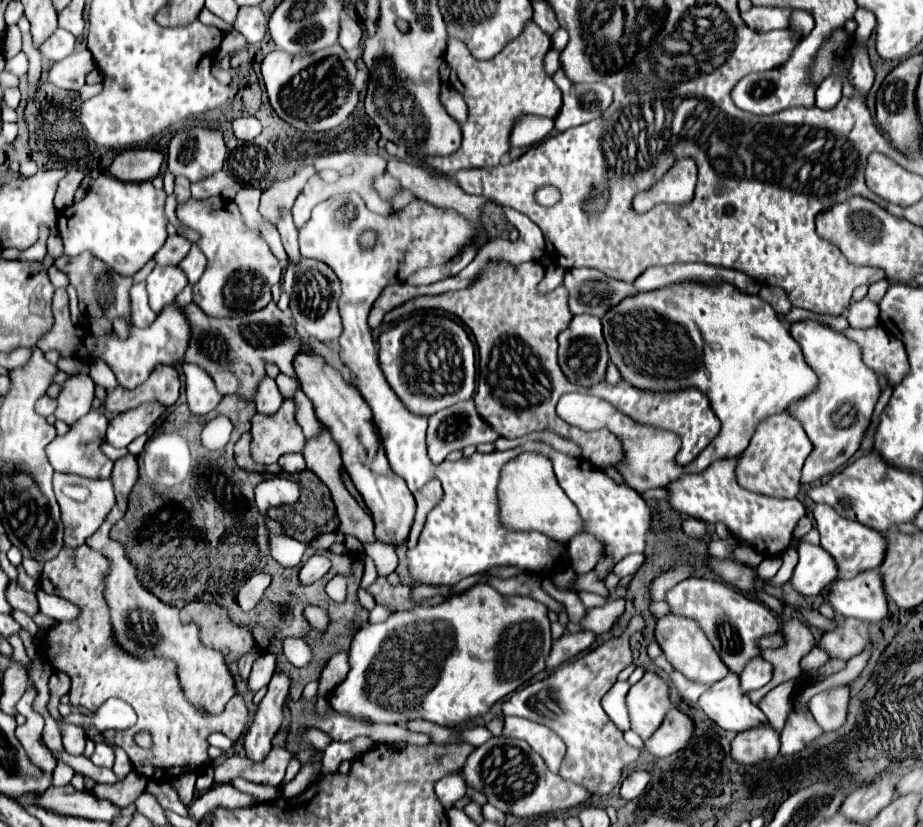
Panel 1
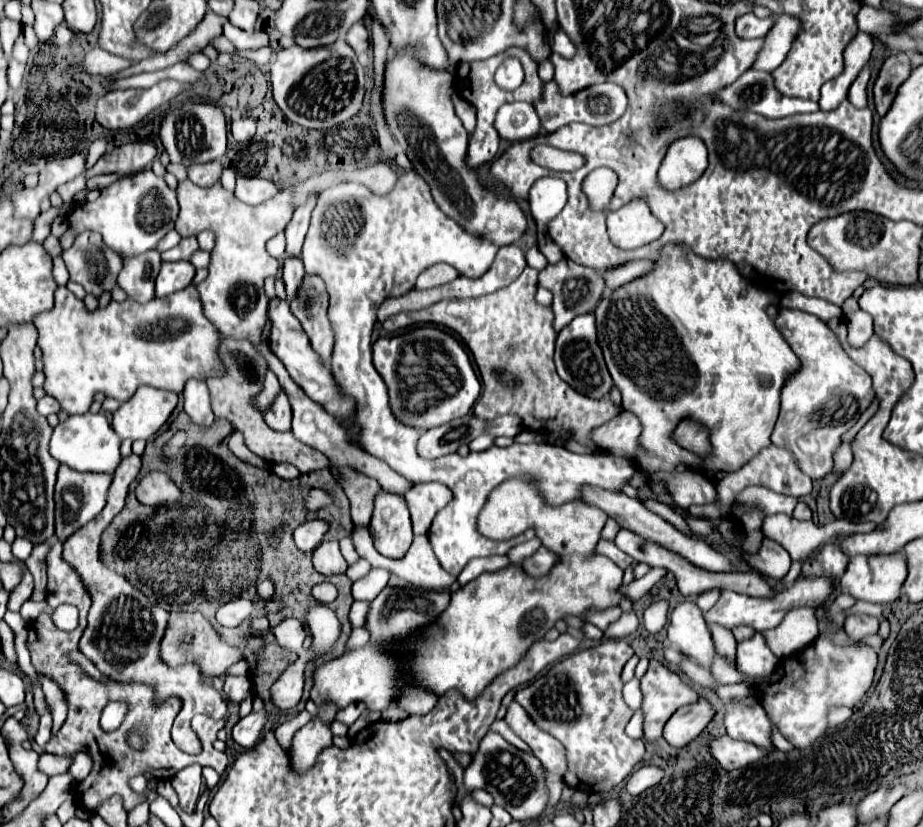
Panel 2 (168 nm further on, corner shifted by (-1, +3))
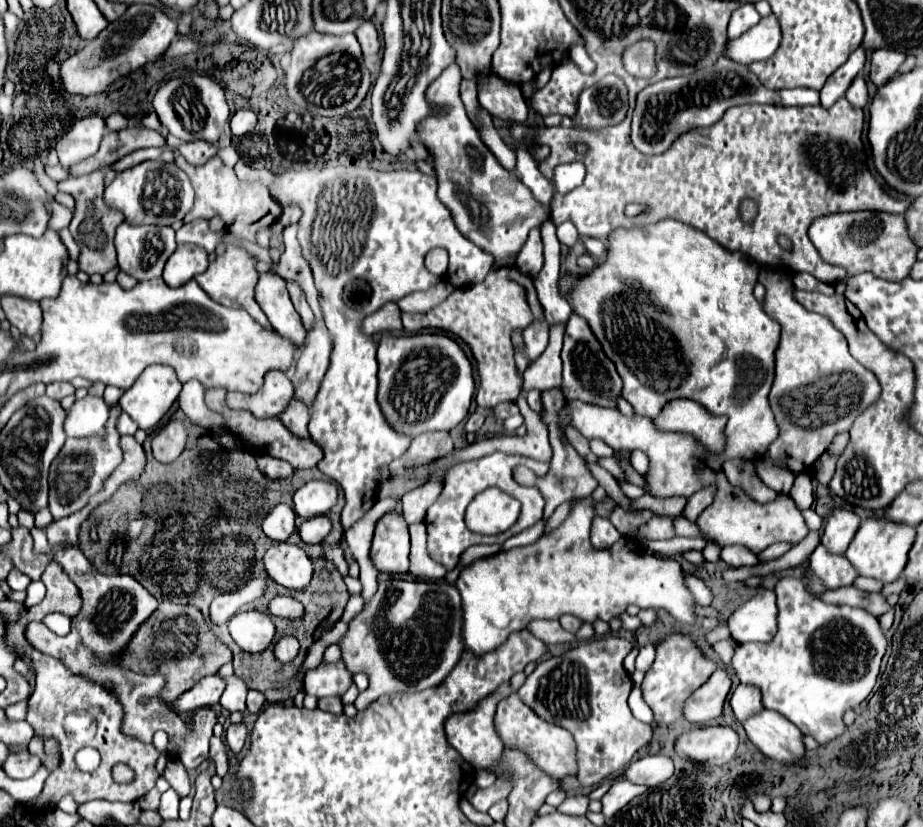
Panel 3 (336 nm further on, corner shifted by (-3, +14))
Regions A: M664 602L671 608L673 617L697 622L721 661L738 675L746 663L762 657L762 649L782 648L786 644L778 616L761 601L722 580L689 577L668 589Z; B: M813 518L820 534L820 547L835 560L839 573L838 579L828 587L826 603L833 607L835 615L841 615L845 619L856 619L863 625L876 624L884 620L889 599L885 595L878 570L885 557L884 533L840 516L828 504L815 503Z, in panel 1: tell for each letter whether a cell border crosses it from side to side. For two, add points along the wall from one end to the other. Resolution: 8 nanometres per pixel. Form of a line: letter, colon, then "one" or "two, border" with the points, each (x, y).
A: two, border (780, 630), (778, 629), (769, 635), (762, 636), (757, 642), (762, 648)
B: two, border (877, 568), (867, 569), (853, 576), (839, 576)

